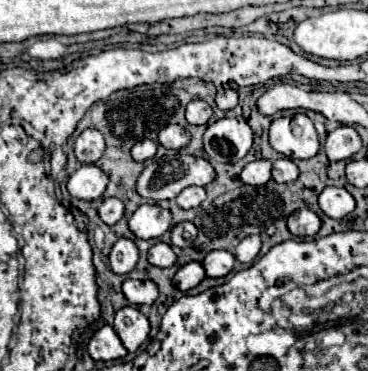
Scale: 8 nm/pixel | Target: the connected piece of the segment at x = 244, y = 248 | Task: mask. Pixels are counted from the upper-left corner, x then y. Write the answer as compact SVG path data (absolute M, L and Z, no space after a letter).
M246 236L238 246L236 246L236 260L238 262L252 262L258 252L260 252L260 236Z

